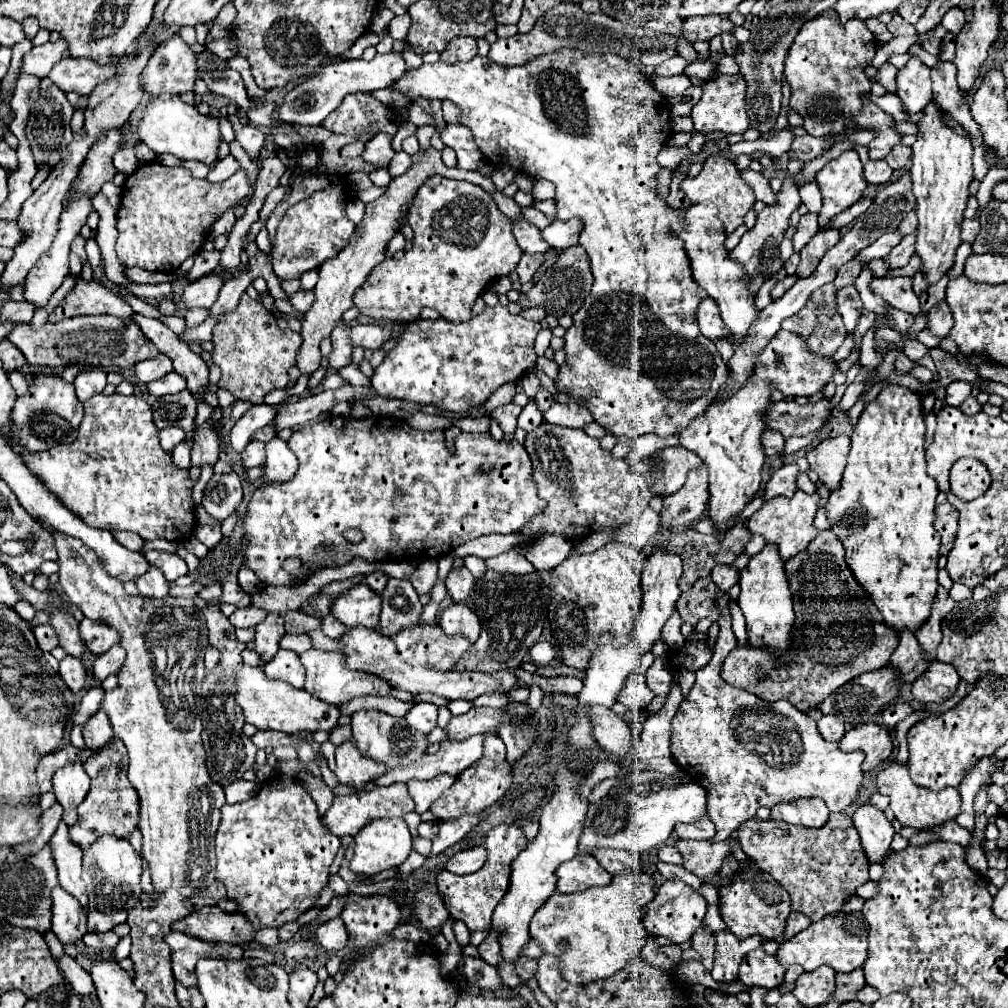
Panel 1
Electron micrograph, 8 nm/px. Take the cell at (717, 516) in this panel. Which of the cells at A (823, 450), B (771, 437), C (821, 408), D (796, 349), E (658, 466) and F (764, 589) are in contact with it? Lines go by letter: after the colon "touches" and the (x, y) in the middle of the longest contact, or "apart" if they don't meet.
A: apart
B: touches (761, 443)
C: touches (767, 415)
D: touches (763, 381)
E: touches (693, 453)
F: apart

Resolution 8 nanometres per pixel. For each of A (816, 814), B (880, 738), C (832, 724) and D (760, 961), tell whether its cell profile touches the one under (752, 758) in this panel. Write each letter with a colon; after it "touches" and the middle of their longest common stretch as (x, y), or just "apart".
A: touches (806, 797)
B: touches (853, 751)
C: touches (823, 736)
D: apart

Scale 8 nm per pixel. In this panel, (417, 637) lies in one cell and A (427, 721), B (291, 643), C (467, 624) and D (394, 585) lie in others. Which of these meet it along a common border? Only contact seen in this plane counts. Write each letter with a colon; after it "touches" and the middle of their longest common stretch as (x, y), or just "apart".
A: apart
B: apart
C: touches (454, 634)
D: touches (405, 628)

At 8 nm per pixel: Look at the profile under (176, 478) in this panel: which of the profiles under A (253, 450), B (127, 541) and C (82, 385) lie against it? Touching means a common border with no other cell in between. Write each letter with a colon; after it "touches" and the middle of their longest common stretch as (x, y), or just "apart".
A: apart
B: touches (130, 531)
C: touches (91, 396)

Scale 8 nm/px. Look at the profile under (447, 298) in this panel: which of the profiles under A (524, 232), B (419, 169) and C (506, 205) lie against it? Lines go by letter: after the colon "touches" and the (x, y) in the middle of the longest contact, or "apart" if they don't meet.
A: touches (515, 238)
B: touches (448, 178)
C: touches (500, 209)

